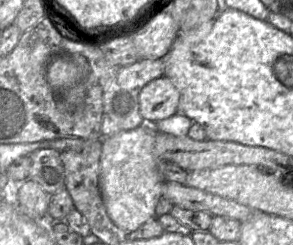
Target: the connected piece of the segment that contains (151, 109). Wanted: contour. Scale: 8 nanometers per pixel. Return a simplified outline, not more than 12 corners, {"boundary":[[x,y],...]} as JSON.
{"boundary":[[161,76],[139,93],[146,123],[179,112],[180,93]]}

